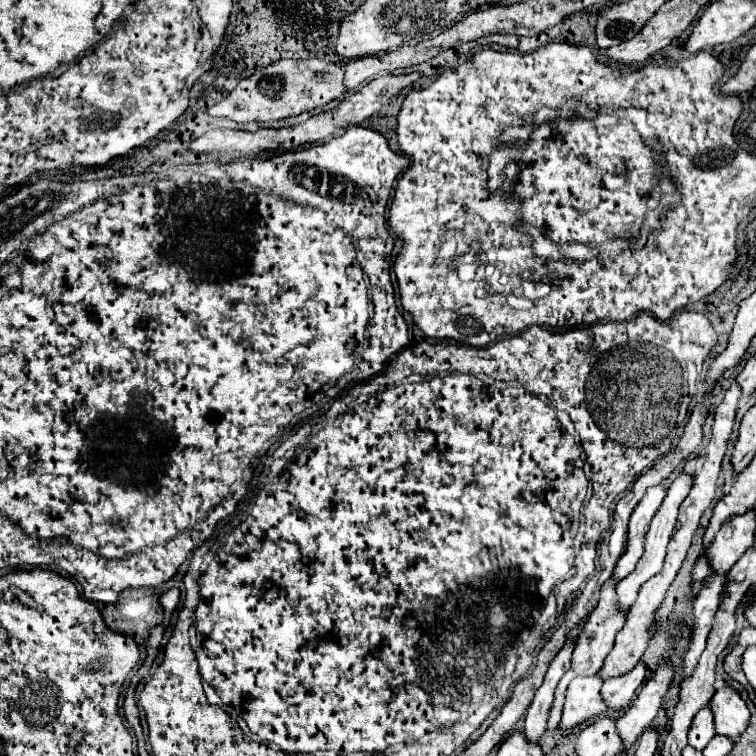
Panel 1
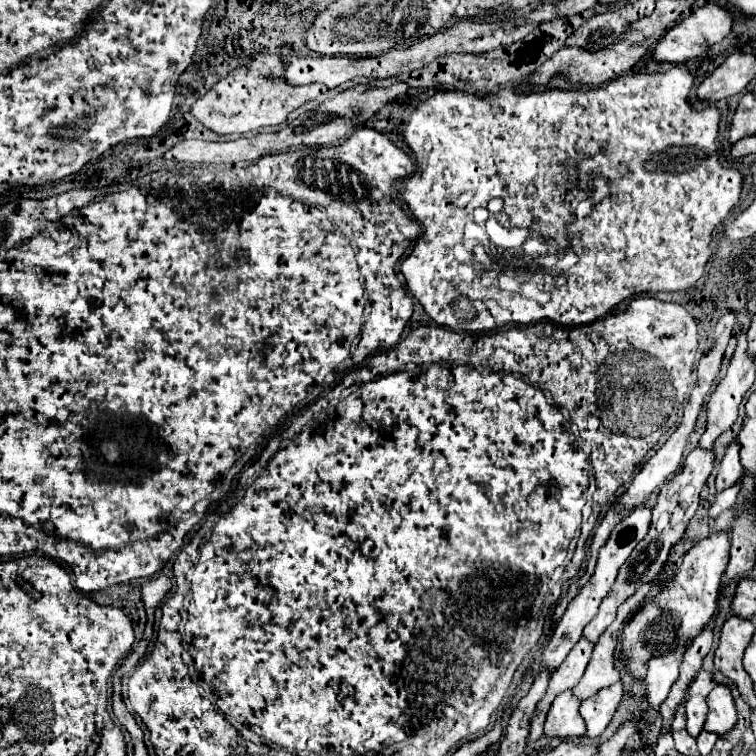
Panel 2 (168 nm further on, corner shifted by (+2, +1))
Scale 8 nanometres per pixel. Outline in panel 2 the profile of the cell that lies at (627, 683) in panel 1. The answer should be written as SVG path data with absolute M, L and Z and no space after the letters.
M615 682L601 692L597 692L593 698L587 698L581 702L579 714L585 720L587 732L585 738L599 738L601 732L607 728L607 724L613 718L613 712L617 710L623 696L623 684Z

